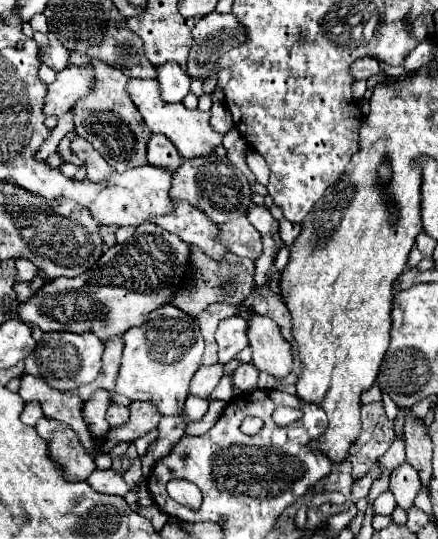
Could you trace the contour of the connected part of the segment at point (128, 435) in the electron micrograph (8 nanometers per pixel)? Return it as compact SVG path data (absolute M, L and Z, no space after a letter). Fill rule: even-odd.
M132 402L130 406L130 418L126 424L122 424L120 428L112 428L106 436L106 444L104 448L112 448L118 442L132 442L144 434L148 434L150 430L158 428L158 420L160 420L160 412L158 408L154 408L154 404L150 402Z

